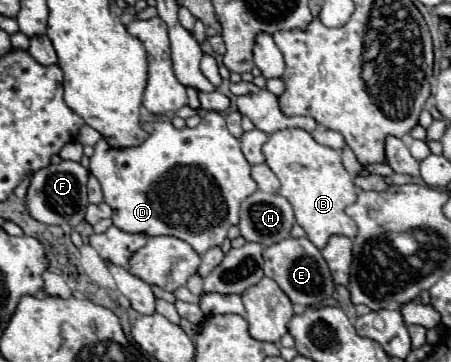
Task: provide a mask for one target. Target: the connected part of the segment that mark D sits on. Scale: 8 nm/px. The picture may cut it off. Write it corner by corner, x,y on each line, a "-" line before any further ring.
208,111
202,115
202,121
198,127
190,129
190,127
184,127
184,129
176,129
170,121
152,121
152,123
144,123
144,131
148,133
148,139
144,143
140,143
138,147
112,147
108,143
108,139
100,139
96,145
94,145
94,155
90,157
90,173
100,181
102,185
102,191
104,191
104,201
112,207
112,223
126,231
126,233
138,233
138,235
148,235
148,237
154,237
154,235
172,235
172,237
178,237
186,243
190,243
194,247
194,251
198,255
204,255
208,249
212,247
220,247
222,241
226,239
226,231
232,227
232,225
238,225
238,211
240,211
240,203
252,195
256,191
256,181
250,177
250,163
244,159
242,151
240,151
240,139
236,139
226,123
224,123
224,117
220,113
214,113
214,111

